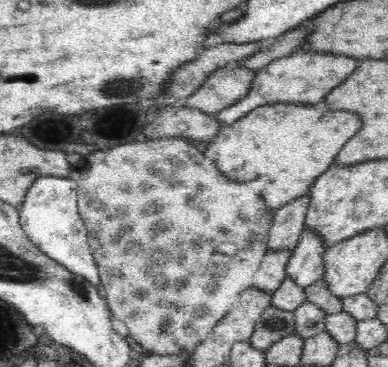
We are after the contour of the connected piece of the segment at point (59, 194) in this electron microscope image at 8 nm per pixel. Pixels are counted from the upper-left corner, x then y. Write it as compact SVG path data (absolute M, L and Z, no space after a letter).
M70 176L38 177L19 207L20 224L27 237L43 254L64 265L74 275L79 274L99 287L98 267L89 250L87 229L78 212L77 191L77 183Z

